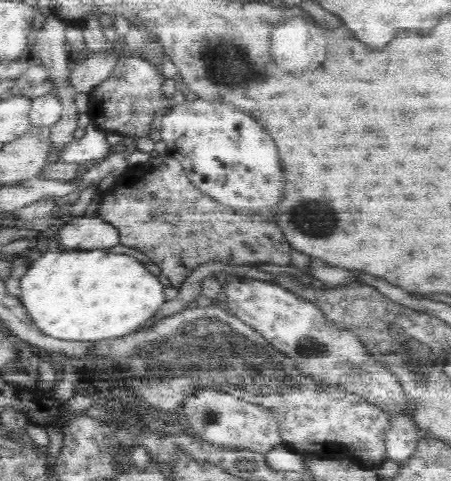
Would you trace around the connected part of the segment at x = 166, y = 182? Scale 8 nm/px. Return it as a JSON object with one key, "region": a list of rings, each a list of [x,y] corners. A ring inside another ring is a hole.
{"region":[[[167,154],[151,158],[142,166],[138,184],[115,184],[105,192],[97,214],[119,231],[121,244],[140,248],[160,264],[164,274],[172,278],[168,284],[177,288],[194,266],[206,260],[219,258],[232,266],[266,262],[280,266],[291,264],[292,246],[276,222],[266,222],[261,215],[240,216],[218,205],[190,183],[181,161]],[[150,222],[156,222],[152,236],[148,236]]]}

